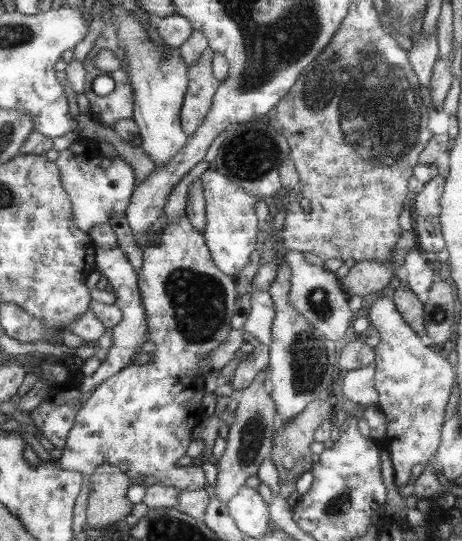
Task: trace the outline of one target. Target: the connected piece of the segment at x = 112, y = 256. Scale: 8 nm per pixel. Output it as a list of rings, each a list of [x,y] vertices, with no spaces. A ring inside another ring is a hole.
[[[120,243],[119,247],[111,250],[98,248],[96,263],[97,270],[108,279],[108,288],[112,289],[116,297],[115,304],[122,310],[124,319],[112,330],[113,345],[109,348],[107,357],[90,377],[82,378],[79,384],[79,390],[82,392],[94,391],[102,382],[131,365],[139,345],[148,342],[148,320],[139,285],[140,275],[129,262],[127,253],[120,247]]]

